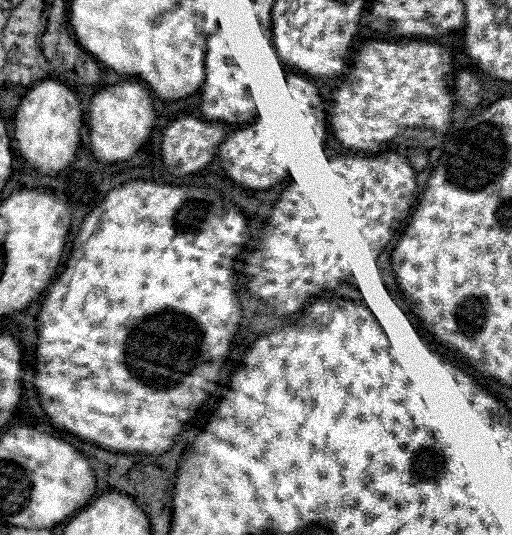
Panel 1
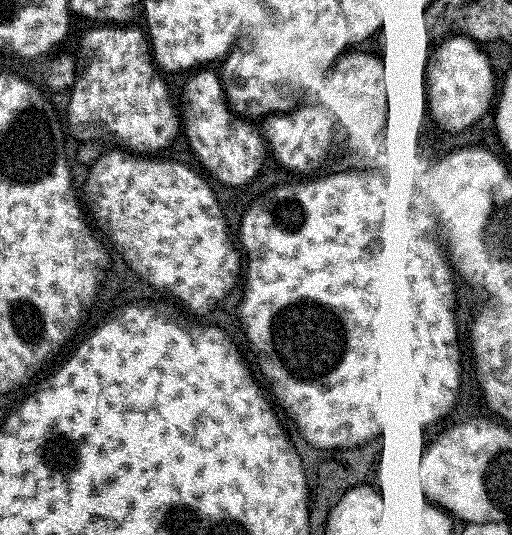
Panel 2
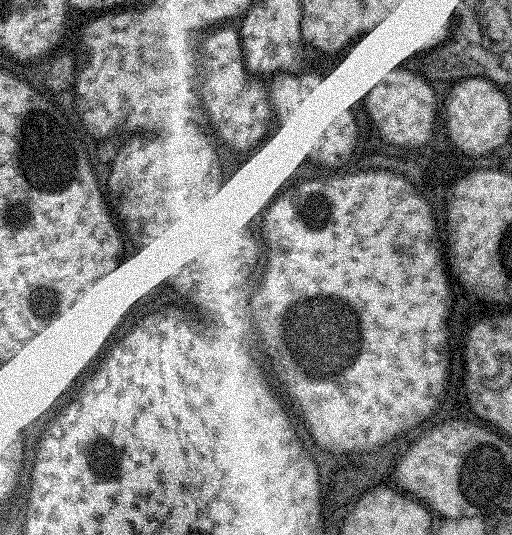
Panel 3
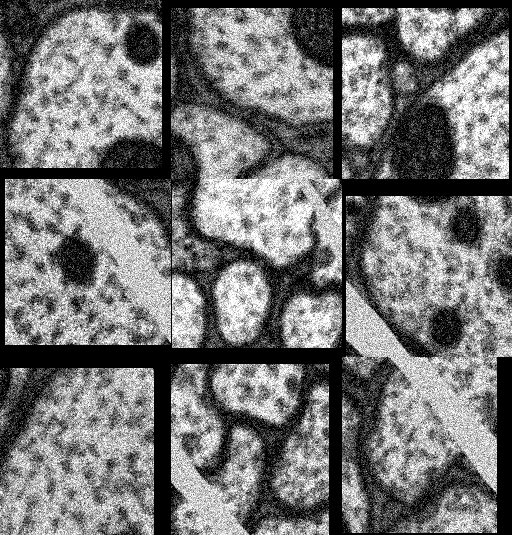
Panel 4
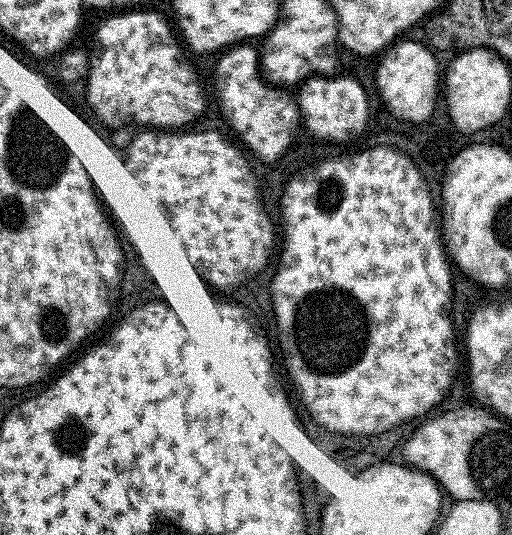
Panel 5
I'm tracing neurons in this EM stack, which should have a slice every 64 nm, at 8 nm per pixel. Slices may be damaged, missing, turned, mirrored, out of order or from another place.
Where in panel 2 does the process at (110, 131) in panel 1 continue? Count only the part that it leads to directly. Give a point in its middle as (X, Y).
(357, 92)

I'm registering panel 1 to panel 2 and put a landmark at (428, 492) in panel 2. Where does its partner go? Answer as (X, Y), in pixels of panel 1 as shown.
(83, 499)

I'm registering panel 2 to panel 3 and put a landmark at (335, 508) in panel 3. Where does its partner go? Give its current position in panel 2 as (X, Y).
(321, 501)

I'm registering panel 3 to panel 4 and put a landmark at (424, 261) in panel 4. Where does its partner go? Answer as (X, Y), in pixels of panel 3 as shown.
(62, 245)

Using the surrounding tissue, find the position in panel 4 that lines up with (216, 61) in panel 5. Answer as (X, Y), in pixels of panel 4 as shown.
(263, 438)

